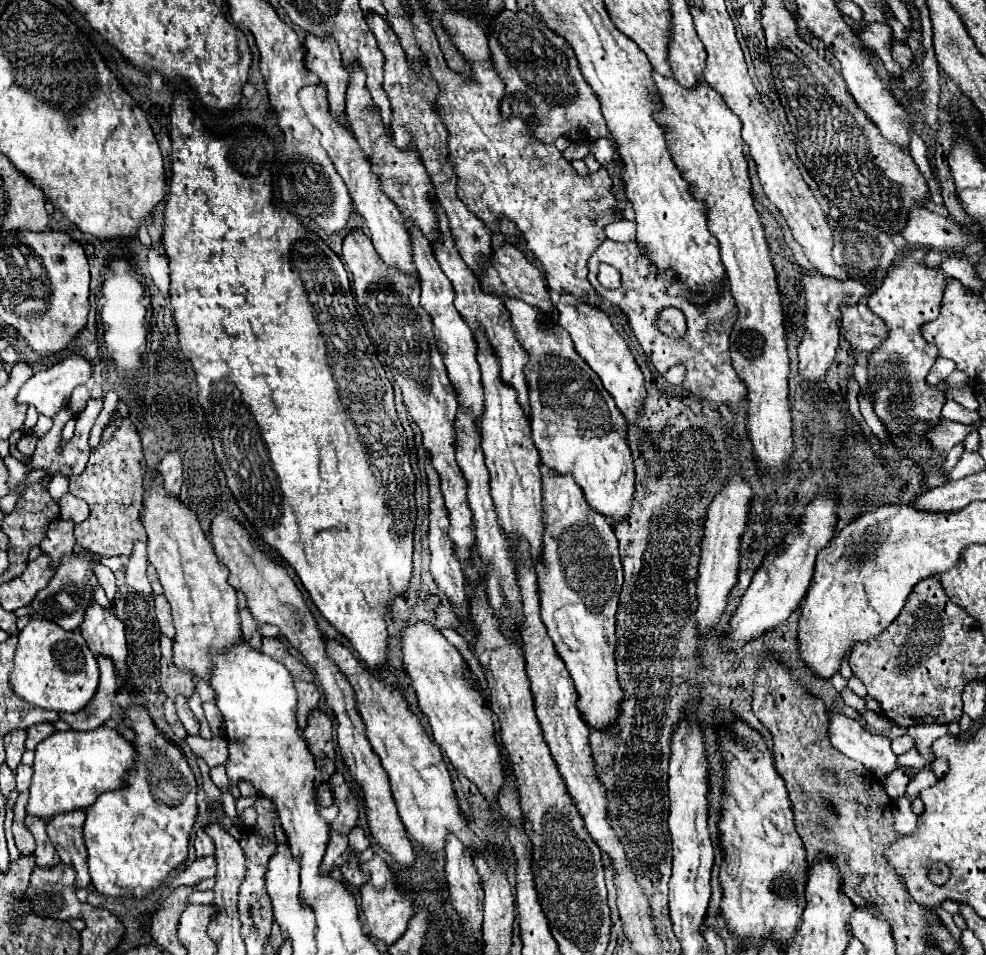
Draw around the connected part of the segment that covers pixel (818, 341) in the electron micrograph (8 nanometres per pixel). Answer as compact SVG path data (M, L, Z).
M802 270L802 286L806 290L808 312L806 312L806 322L804 322L804 334L798 346L798 360L800 360L798 374L802 380L816 384L826 376L828 368L834 362L834 354L838 348L838 334L840 334L840 326L838 326L840 304L858 302L864 294L872 294L872 290L856 280L836 282L834 278L826 278L822 274L814 274L808 270Z

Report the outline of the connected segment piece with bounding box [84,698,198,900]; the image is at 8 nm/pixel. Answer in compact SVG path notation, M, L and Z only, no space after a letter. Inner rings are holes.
M142 698L132 700L130 708L126 710L126 724L138 734L138 740L134 742L134 748L138 752L136 768L128 772L128 778L126 778L128 786L116 792L100 794L96 802L86 808L84 840L88 848L88 866L90 866L94 888L100 894L112 896L112 898L142 900L150 896L150 892L158 890L164 878L180 864L184 864L188 858L188 840L198 812L196 780L184 754L154 728L148 712L142 708Z

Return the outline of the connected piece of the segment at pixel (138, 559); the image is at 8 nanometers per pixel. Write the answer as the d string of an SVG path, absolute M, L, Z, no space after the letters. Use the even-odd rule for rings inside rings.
M134 542L132 554L126 562L126 582L136 588L138 592L144 594L152 594L152 586L146 578L146 568L148 568L148 560L146 560L146 544L144 542Z

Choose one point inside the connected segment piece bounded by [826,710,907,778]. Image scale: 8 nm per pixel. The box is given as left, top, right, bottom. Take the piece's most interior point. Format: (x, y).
(874, 751)

